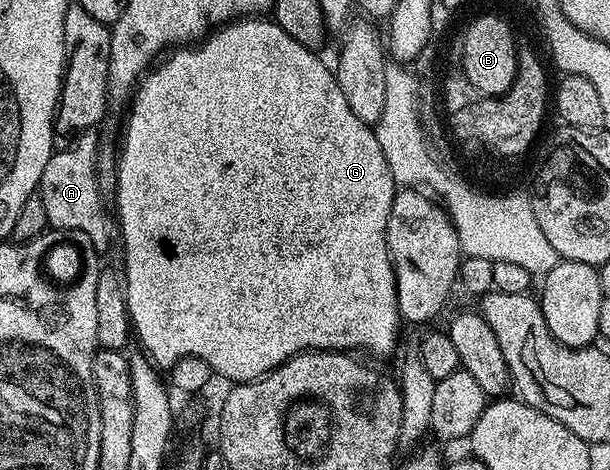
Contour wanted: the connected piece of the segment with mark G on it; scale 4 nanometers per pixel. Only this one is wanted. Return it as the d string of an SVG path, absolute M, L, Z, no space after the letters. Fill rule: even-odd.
M241 18L241 19L239 19L239 20L233 20L233 21L232 21L232 23L230 23L230 24L226 24L226 25L223 25L223 26L221 26L221 27L219 27L219 28L217 28L217 29L215 29L215 30L213 30L213 31L211 31L211 32L209 32L209 33L208 33L208 35L207 35L207 36L205 36L205 37L204 37L204 39L203 39L203 40L201 40L201 41L199 41L199 43L197 43L197 44L196 44L196 45L195 45L195 46L180 46L180 47L177 47L177 48L176 48L176 49L175 49L175 50L172 50L172 51L169 51L169 52L168 52L168 53L167 53L167 55L165 55L165 56L164 56L164 57L163 57L163 59L161 59L161 60L160 60L160 61L159 61L159 63L157 63L157 64L156 64L156 65L155 65L155 66L152 66L152 67L149 67L149 69L148 69L148 71L147 71L147 72L145 72L145 73L144 73L144 75L143 75L143 76L141 76L141 77L140 77L140 79L139 79L139 81L138 81L138 83L137 83L137 85L136 85L136 87L135 87L135 89L134 89L134 95L133 95L133 96L132 96L132 97L131 97L131 100L130 100L130 103L129 103L129 104L128 104L128 105L127 105L127 107L128 107L128 106L129 106L129 108L128 108L128 121L126 121L126 122L125 122L125 124L124 124L124 137L122 137L122 138L121 138L121 140L120 140L120 152L119 152L119 148L118 148L118 159L117 159L117 161L116 161L116 171L115 171L115 173L114 173L114 193L115 193L115 192L116 192L116 212L115 212L115 208L114 208L114 220L115 220L115 223L116 223L116 224L117 224L117 225L118 225L118 240L121 240L121 242L122 242L122 243L124 243L124 268L123 268L123 267L122 267L122 279L123 279L123 282L124 282L124 293L125 293L125 294L126 294L126 306L127 306L127 307L128 307L128 313L129 313L129 314L130 314L130 318L131 318L131 319L132 319L132 331L133 331L133 333L134 333L134 336L135 336L135 339L136 339L136 340L137 340L137 341L138 341L138 340L139 340L139 339L140 339L140 344L141 344L141 345L140 345L140 344L139 344L139 347L140 347L140 348L141 348L141 349L143 349L143 351L144 351L144 352L145 352L145 353L146 353L146 355L147 355L147 357L148 357L148 359L149 359L149 360L151 360L151 361L152 361L152 363L153 363L153 364L155 364L155 365L156 365L156 367L157 367L157 368L159 368L159 369L161 369L161 370L169 370L169 369L170 369L170 368L172 368L172 367L173 367L173 366L174 366L174 364L175 364L175 363L177 363L177 362L178 362L178 360L179 360L179 359L182 359L182 358L186 358L186 357L187 357L187 356L193 356L193 357L194 357L194 358L200 358L200 359L201 359L201 360L202 360L202 361L204 361L204 362L206 362L206 363L208 363L208 364L209 364L209 365L210 365L210 367L212 367L212 371L213 371L213 373L215 373L215 375L216 375L216 376L217 376L217 377L220 377L220 376L225 376L225 378L226 378L226 379L228 379L228 380L232 380L232 381L228 381L228 382L247 382L247 381L250 381L250 380L259 380L259 379L260 379L260 377L262 377L262 376L266 376L266 375L268 375L268 373L269 373L269 372L273 372L273 371L274 371L274 369L275 369L275 368L276 368L276 367L277 367L277 366L279 366L279 364L285 364L285 363L286 363L286 361L287 361L287 360L289 360L289 358L291 358L291 356L297 356L297 355L298 355L298 353L299 353L299 352L310 352L310 351L313 351L313 350L319 350L319 351L321 351L321 352L348 352L348 351L349 351L349 350L356 350L356 349L352 349L352 348L361 348L361 350L362 350L362 351L364 351L364 352L369 352L369 354L370 354L370 355L372 355L372 356L389 356L389 357L391 357L391 356L392 356L392 355L393 355L393 353L395 353L395 351L396 351L396 349L397 349L397 347L398 347L398 345L399 345L399 344L400 344L400 343L401 343L401 340L402 340L402 331L401 331L401 332L400 332L400 327L402 327L402 321L401 321L401 318L400 318L400 311L399 311L399 310L398 310L398 294L397 294L397 293L396 293L396 275L395 275L395 274L394 274L394 270L393 270L393 269L392 269L392 259L391 259L391 258L390 258L390 254L389 254L389 253L388 253L388 243L387 243L387 242L386 242L386 222L387 222L387 221L388 221L388 219L389 219L389 218L390 218L390 206L391 206L391 205L392 205L392 199L393 199L393 198L394 198L394 197L395 197L395 196L396 196L396 194L397 194L397 191L398 191L398 186L397 186L397 185L396 185L396 183L395 183L395 182L394 182L394 178L393 178L393 177L392 177L392 175L391 175L391 174L390 174L390 166L386 166L386 154L382 154L382 146L378 146L378 138L377 138L377 137L376 137L376 134L375 134L375 131L373 131L373 129L372 129L372 128L371 128L371 127L369 127L369 125L367 125L367 124L364 124L364 123L362 123L362 122L361 122L361 120L360 120L360 119L359 119L359 118L358 118L358 114L354 114L354 110L350 110L350 102L346 102L346 94L342 94L342 90L341 90L341 89L340 89L340 87L339 87L339 86L338 86L338 82L337 82L337 81L336 81L336 74L335 74L335 71L333 71L333 69L332 69L332 68L331 68L331 67L329 67L329 65L328 65L328 68L327 68L327 66L326 66L326 65L324 65L324 64L323 64L323 62L322 62L322 61L320 61L320 60L319 60L319 58L318 58L318 57L316 57L316 56L319 56L319 55L317 55L317 53L316 53L316 52L315 52L315 51L313 51L313 49L311 49L311 48L307 48L307 47L306 47L306 46L302 46L302 42L294 42L294 38L290 38L290 34L286 34L286 30L282 30L282 26L278 26L278 25L277 25L277 24L276 24L276 22L275 22L275 19L272 19L272 18Z

